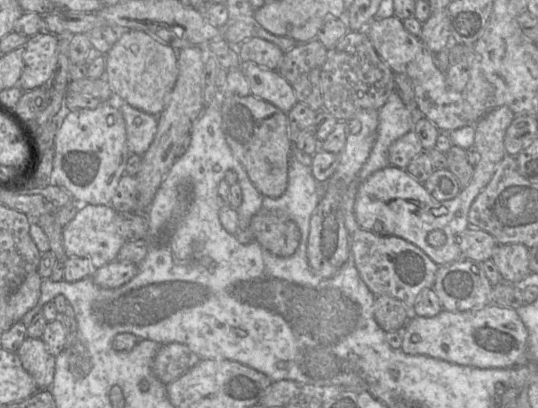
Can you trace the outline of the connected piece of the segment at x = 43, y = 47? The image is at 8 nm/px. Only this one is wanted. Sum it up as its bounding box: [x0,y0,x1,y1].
[18,32,59,91]

